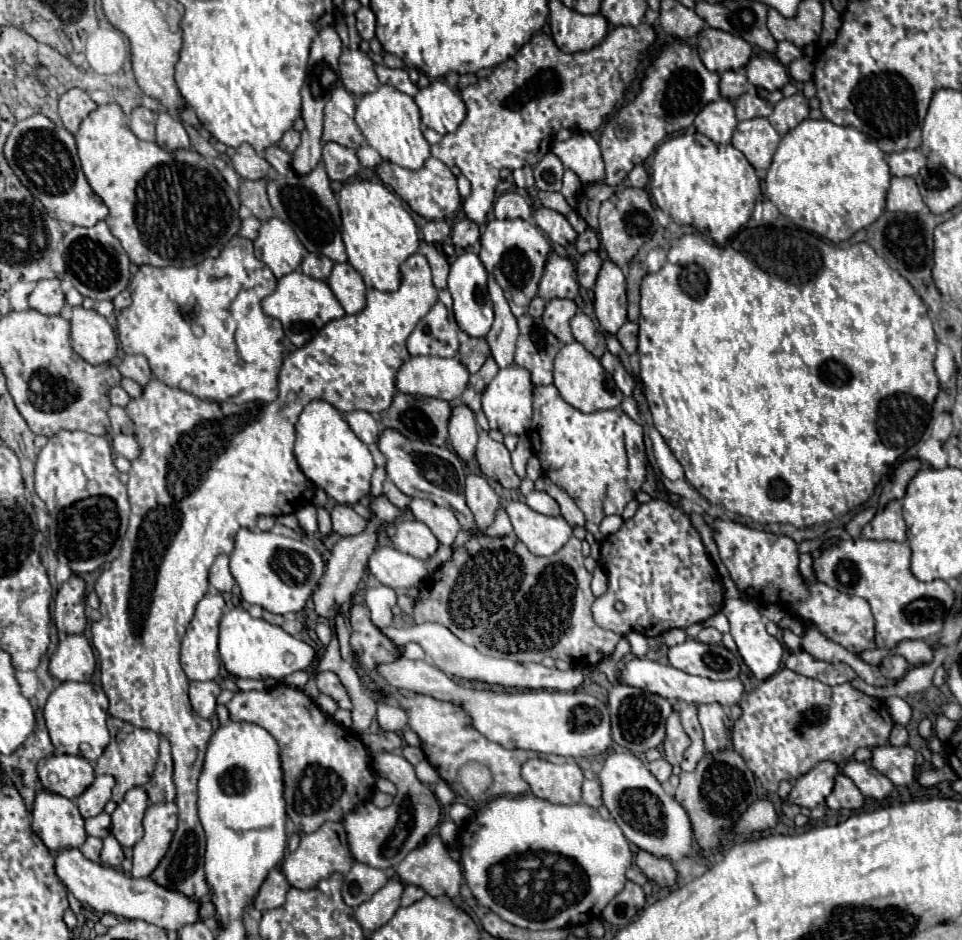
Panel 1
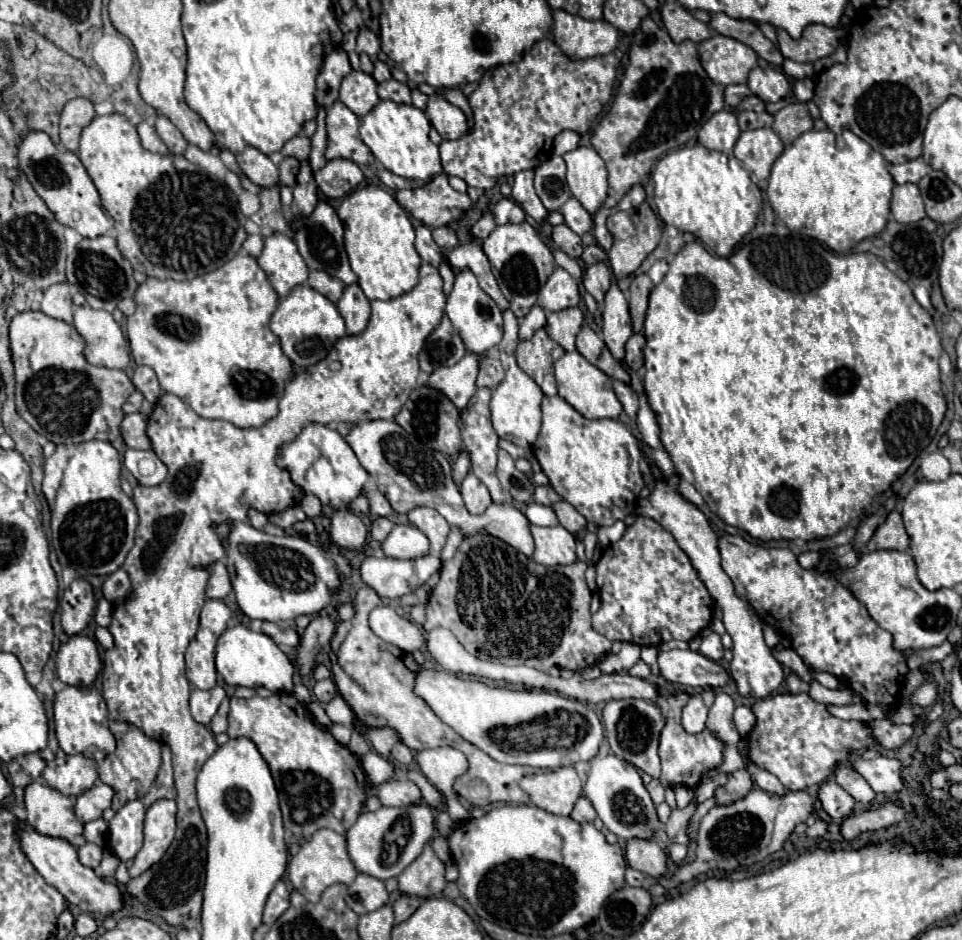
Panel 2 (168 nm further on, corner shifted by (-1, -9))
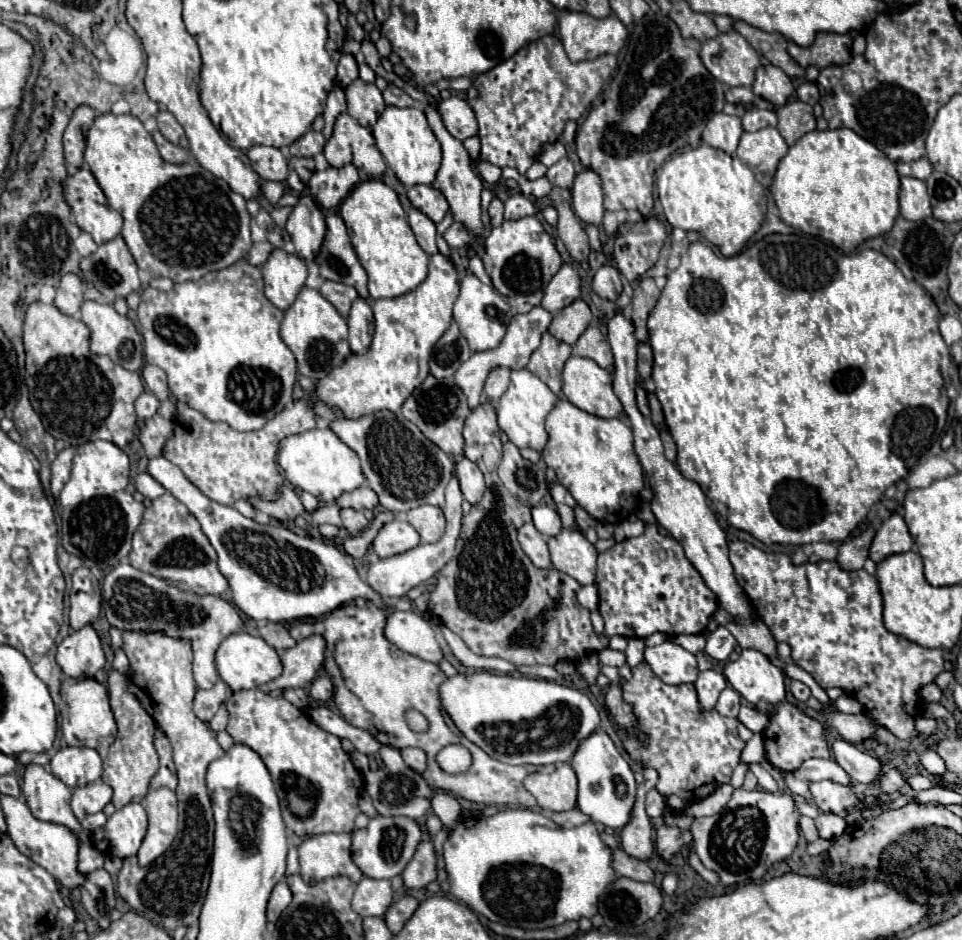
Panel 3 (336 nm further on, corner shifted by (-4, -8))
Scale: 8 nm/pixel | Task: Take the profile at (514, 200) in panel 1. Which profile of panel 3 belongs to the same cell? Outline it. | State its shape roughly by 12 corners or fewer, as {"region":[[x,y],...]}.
{"region":[[522,194],[504,202],[504,220],[518,220],[536,212]]}

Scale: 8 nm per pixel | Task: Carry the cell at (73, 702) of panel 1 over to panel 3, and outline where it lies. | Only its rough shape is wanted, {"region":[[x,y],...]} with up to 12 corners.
{"region":[[66,678],[66,744],[104,756],[116,740],[108,690],[92,678]]}

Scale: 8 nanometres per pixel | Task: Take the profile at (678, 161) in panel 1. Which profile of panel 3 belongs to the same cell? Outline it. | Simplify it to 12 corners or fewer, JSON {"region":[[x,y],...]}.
{"region":[[708,144],[664,162],[674,228],[738,254],[764,220],[764,188]]}

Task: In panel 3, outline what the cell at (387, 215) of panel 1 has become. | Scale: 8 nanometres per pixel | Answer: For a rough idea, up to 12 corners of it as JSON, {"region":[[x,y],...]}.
{"region":[[360,182],[340,204],[370,298],[428,274],[398,194]]}

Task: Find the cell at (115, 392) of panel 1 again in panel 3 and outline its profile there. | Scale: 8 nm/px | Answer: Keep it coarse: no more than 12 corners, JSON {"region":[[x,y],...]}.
{"region":[[142,394],[136,400],[140,420],[156,414],[160,402],[154,394]]}

